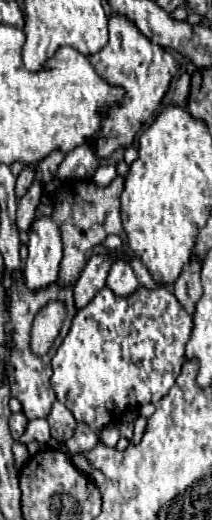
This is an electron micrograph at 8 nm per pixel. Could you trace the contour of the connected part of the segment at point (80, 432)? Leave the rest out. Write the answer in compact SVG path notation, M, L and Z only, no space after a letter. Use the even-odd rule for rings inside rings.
M78 424L74 430L74 436L66 442L72 454L82 454L86 450L92 450L96 444L98 444L98 434L86 424Z

